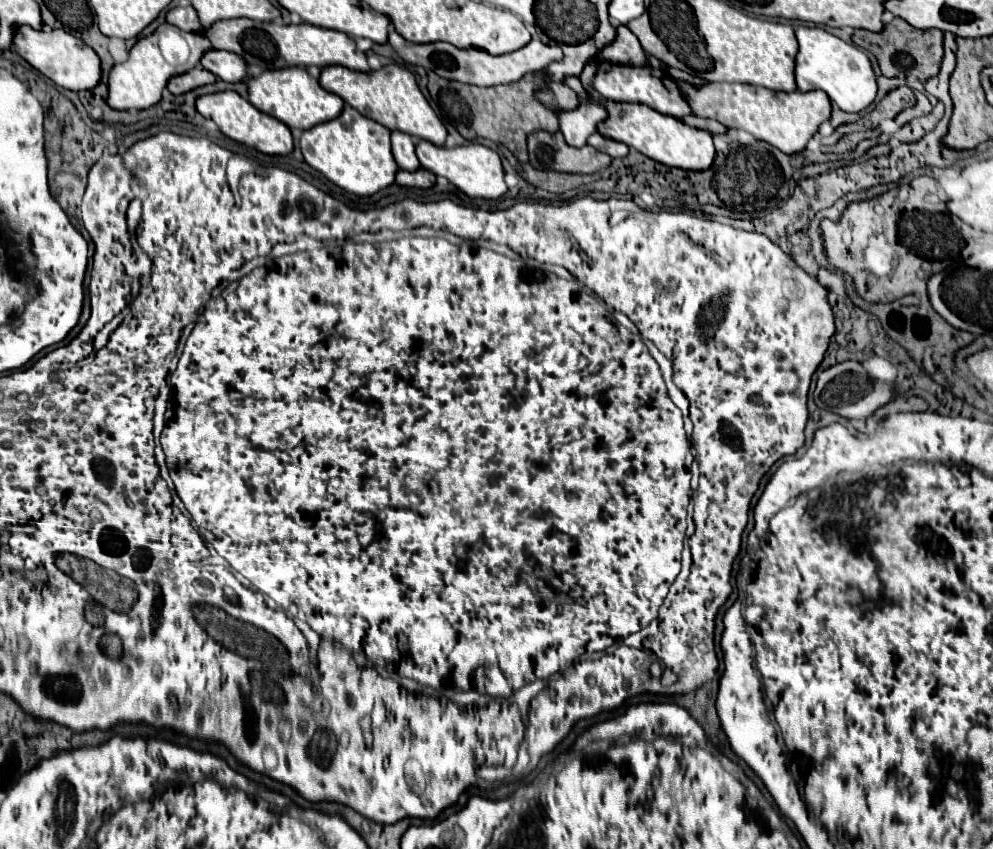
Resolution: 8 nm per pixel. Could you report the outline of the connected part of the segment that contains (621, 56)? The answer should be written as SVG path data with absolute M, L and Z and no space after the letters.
M617 26L617 40L609 48L603 48L601 56L617 64L645 64L645 52L639 40L625 26Z

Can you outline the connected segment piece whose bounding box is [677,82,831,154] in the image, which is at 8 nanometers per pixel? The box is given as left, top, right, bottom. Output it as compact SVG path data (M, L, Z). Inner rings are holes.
M677 82L683 96L687 96L689 106L697 116L713 118L727 128L741 128L753 134L757 140L763 140L785 154L799 154L807 142L817 134L819 126L831 118L831 100L823 90L813 92L773 92L763 86L749 86L749 84L725 84L725 82L711 82L701 88L693 88L689 84Z

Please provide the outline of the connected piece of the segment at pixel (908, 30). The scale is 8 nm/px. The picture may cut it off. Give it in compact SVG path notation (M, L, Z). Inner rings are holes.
M895 18L891 24L885 24L883 32L877 32L877 34L869 30L855 30L853 44L875 54L879 68L887 78L915 76L921 82L927 82L929 78L939 74L939 66L943 58L943 32L937 32L937 30L921 32L911 24L905 24L905 20Z

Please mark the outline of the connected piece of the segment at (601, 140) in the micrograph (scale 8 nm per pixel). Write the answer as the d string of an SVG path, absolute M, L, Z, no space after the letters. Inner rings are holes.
M599 132L591 134L587 142L589 142L593 148L597 148L599 152L609 154L611 158L623 158L623 156L627 156L627 152L629 152L629 146L627 146L627 144L617 142L617 140L611 140L611 138L605 138L605 136L601 136Z

